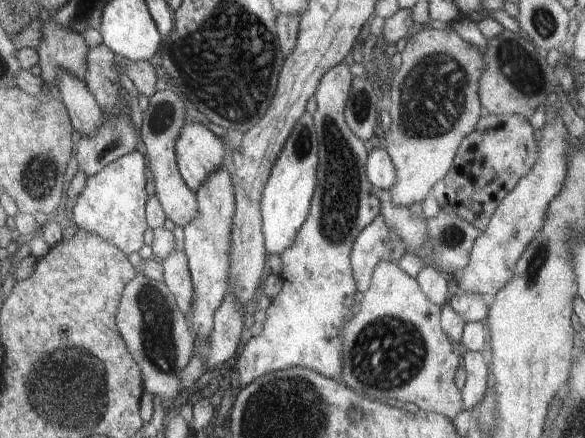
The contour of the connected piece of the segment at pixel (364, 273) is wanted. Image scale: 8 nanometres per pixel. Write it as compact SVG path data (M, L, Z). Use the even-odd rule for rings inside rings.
M379 214L357 237L350 253L350 268L356 290L365 293L377 264L388 261L398 265L408 246L387 227Z

